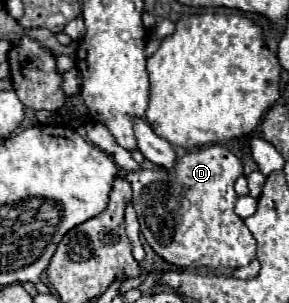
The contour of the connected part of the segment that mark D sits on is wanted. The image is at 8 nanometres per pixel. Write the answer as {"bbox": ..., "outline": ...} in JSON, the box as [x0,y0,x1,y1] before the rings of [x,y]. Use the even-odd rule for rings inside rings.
{"bbox":[126,144,256,270],"outline":[[[212,144],[198,152],[186,154],[176,162],[172,170],[158,168],[158,170],[140,170],[126,174],[126,180],[134,190],[132,204],[138,212],[142,234],[146,242],[152,246],[152,250],[166,262],[180,268],[208,266],[208,268],[236,270],[240,266],[248,266],[256,258],[256,240],[252,238],[244,220],[234,212],[234,204],[238,198],[234,192],[234,182],[242,174],[244,170],[240,158],[232,150],[220,144]]]}

